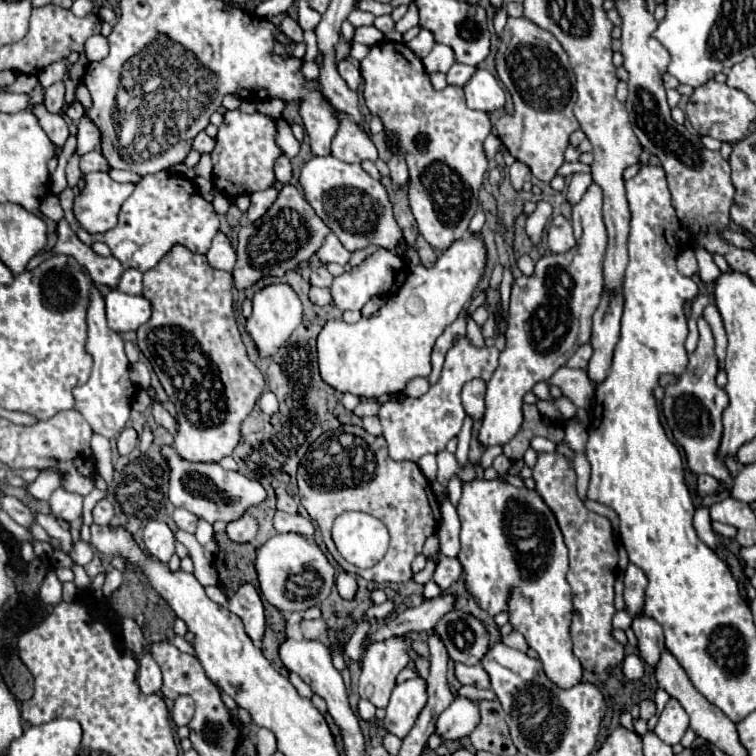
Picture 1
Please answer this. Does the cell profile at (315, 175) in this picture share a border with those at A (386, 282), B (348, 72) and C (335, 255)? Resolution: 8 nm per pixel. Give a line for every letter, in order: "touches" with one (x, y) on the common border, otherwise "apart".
A: touches (392, 251)
B: apart
C: touches (341, 242)

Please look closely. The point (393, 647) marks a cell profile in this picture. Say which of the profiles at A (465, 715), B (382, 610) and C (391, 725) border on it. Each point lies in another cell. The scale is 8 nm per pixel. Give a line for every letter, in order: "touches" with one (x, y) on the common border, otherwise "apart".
A: apart
B: apart
C: touches (390, 695)

